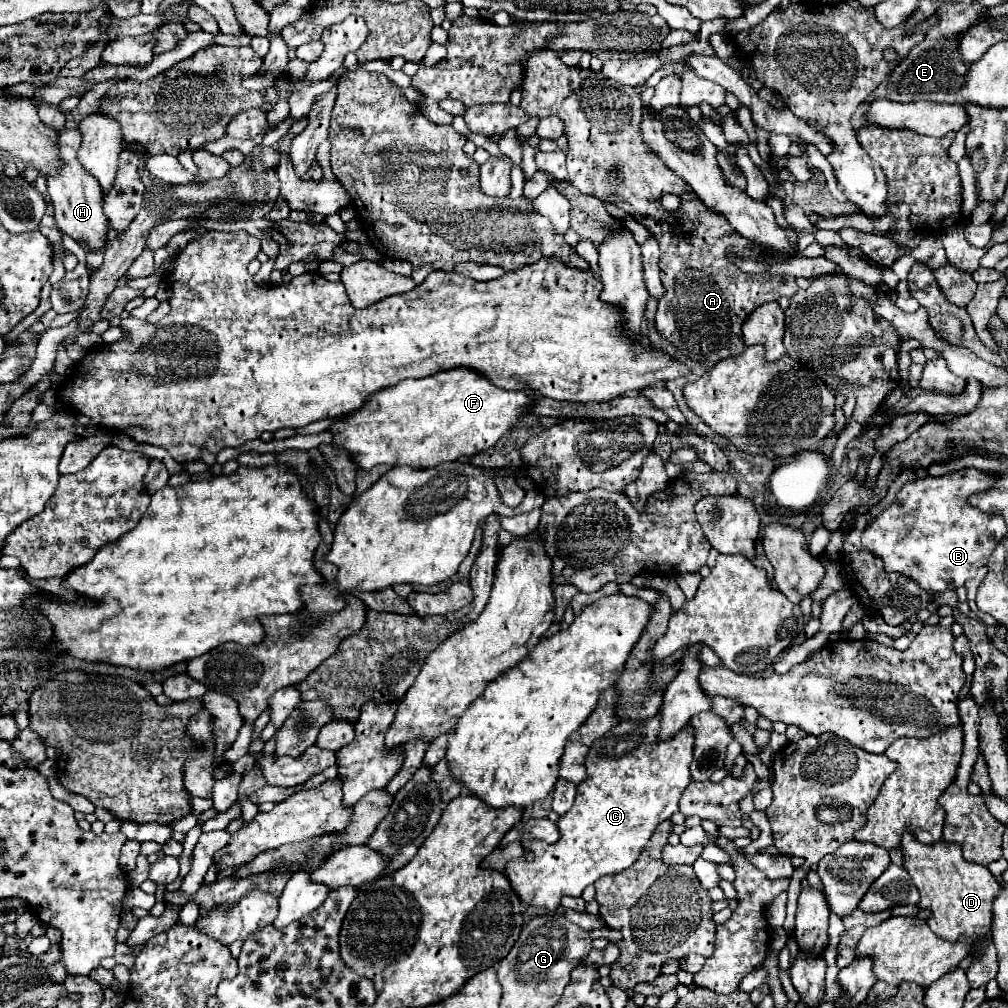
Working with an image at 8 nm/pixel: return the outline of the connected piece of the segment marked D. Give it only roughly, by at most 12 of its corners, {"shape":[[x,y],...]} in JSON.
{"shape":[[903,835],[917,909],[945,941],[991,935],[1001,883],[959,845]]}

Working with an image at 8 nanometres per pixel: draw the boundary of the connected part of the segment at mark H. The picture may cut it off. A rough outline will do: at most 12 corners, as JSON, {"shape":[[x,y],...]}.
{"shape":[[63,129],[63,169],[49,177],[57,227],[93,253],[107,243],[103,191],[77,161],[79,129]]}

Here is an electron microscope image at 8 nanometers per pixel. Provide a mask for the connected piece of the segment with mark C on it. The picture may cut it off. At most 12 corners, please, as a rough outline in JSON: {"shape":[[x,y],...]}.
{"shape":[[693,729],[593,741],[559,841],[505,877],[555,911],[633,865],[679,811]]}

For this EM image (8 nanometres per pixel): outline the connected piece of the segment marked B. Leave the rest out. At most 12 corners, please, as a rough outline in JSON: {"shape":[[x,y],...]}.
{"shape":[[973,467],[905,483],[861,543],[925,591],[977,575],[1007,533]]}

